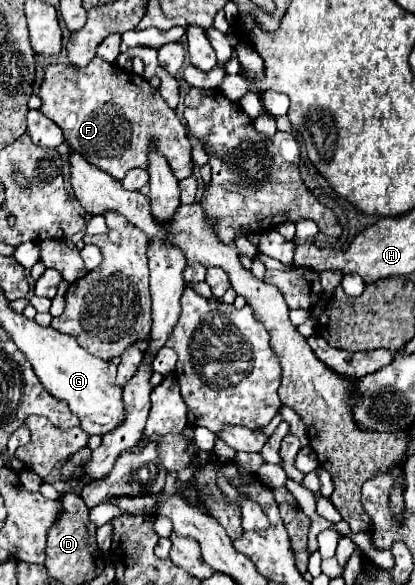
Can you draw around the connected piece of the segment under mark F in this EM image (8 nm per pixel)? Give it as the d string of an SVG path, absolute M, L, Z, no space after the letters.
M99 56L85 68L49 64L39 96L43 100L41 112L63 130L69 148L115 180L123 180L129 168L147 168L151 138L155 138L159 152L167 156L177 180L191 176L191 142L185 128L175 110L165 104L159 90L149 86L143 76L99 60Z

